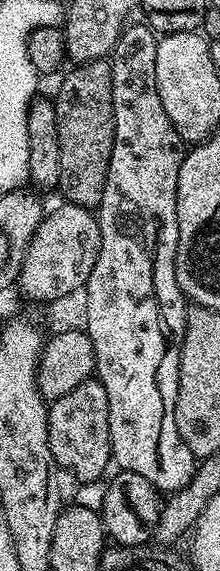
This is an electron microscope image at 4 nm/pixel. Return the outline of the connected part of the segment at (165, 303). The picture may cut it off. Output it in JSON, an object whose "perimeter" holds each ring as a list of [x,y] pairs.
{"perimeter":[[[139,22],[140,24],[129,23],[124,31],[120,33],[119,40],[116,41],[115,48],[110,53],[110,63],[112,66],[112,101],[114,102],[114,150],[110,154],[110,162],[108,163],[108,173],[106,174],[106,186],[102,190],[102,202],[98,209],[98,219],[100,221],[100,249],[98,250],[98,258],[94,262],[94,270],[90,270],[90,278],[86,285],[86,293],[88,292],[88,301],[84,304],[84,316],[88,319],[86,331],[90,342],[94,346],[94,358],[96,359],[95,375],[98,377],[101,386],[106,390],[106,398],[110,406],[110,442],[112,443],[112,459],[125,472],[133,472],[134,474],[142,474],[142,478],[146,478],[146,482],[150,482],[155,486],[157,492],[161,494],[171,494],[179,491],[180,488],[190,482],[190,478],[196,473],[196,465],[198,458],[190,450],[190,446],[186,446],[186,442],[182,442],[182,434],[178,434],[178,426],[174,426],[174,402],[176,401],[176,391],[178,390],[178,366],[180,365],[180,346],[178,341],[181,339],[181,331],[184,327],[186,316],[185,305],[176,304],[182,300],[182,293],[178,282],[176,281],[176,251],[178,250],[178,210],[176,209],[176,187],[178,186],[178,170],[184,161],[184,152],[182,151],[182,141],[180,136],[174,130],[174,126],[170,122],[170,118],[166,118],[166,110],[162,106],[162,98],[158,98],[158,86],[156,85],[156,75],[154,74],[154,58],[156,57],[156,42],[158,39],[157,33],[153,32],[148,27],[147,23]]]}

